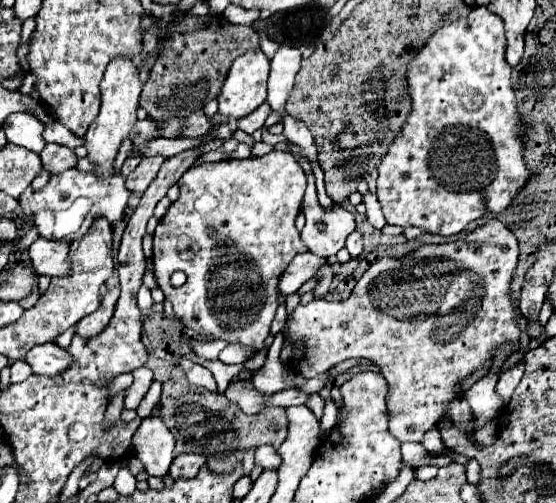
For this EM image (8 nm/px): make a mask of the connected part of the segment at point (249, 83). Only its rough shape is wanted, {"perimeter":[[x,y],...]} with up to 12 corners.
{"perimeter":[[241,54],[217,96],[219,112],[243,118],[267,98],[269,58]]}

